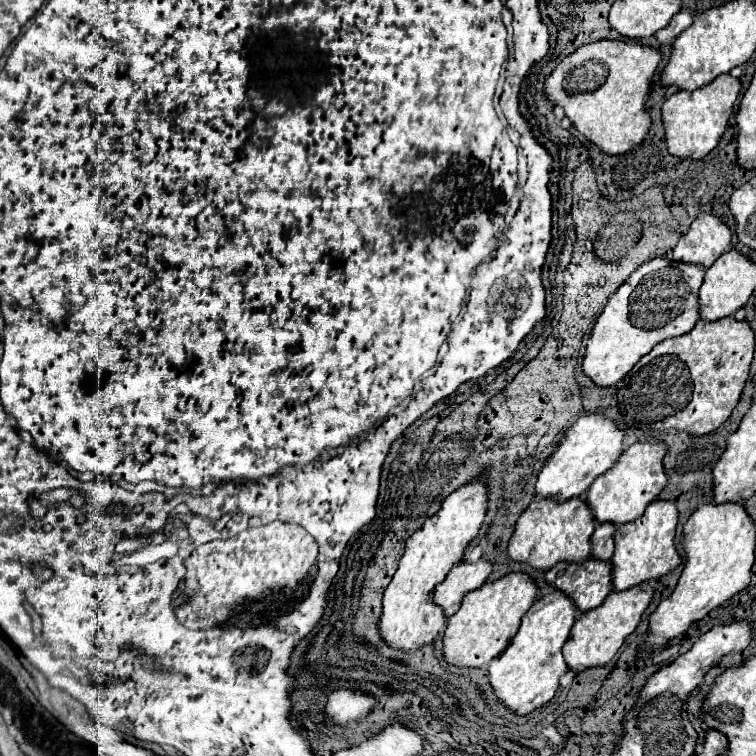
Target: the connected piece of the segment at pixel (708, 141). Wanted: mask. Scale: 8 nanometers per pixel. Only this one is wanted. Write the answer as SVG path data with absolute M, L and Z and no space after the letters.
M728 73L716 77L714 81L710 81L700 89L694 91L680 89L672 97L668 97L662 105L662 121L666 129L668 151L680 159L702 159L712 149L716 149L728 127L728 119L734 111L740 87L742 87L740 79Z

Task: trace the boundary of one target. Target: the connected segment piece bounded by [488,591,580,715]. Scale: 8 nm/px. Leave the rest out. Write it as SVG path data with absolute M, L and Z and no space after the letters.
M560 591L540 597L532 609L522 617L520 631L510 641L506 651L502 651L488 667L490 683L498 695L498 699L514 713L526 715L544 703L548 703L558 685L560 677L568 671L568 665L562 657L562 647L570 637L570 629L580 611L576 603Z

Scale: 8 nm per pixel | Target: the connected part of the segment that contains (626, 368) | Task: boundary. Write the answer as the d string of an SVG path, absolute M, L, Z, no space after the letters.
M654 257L642 263L608 299L598 317L584 355L584 373L600 387L610 387L624 379L636 361L664 339L680 337L694 329L700 319L700 285L706 269L684 265L668 257Z

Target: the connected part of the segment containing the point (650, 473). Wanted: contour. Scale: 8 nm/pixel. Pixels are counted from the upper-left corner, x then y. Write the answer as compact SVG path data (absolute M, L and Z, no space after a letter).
M638 441L630 445L622 453L620 461L616 461L616 465L608 473L598 477L592 483L592 489L588 489L586 493L594 519L598 523L616 523L616 525L638 519L644 513L646 505L660 495L660 491L668 481L664 473L664 463L662 463L664 453L666 453L664 441Z

